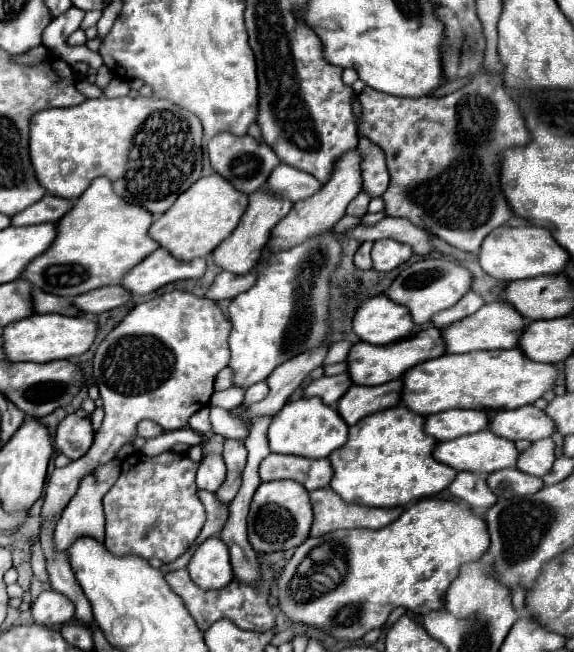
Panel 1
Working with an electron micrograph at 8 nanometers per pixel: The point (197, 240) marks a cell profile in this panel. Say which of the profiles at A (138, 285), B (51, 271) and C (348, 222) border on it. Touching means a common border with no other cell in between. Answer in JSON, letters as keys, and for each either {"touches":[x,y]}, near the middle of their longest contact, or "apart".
{"A":{"touches":[178,258]},"B":{"touches":[151,237]},"C":"apart"}

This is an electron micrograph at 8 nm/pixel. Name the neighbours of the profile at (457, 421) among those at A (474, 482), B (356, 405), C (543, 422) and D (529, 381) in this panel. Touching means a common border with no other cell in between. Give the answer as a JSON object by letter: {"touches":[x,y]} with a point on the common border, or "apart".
{"A":"apart","B":"apart","C":{"touches":[488,420]},"D":{"touches":[458,408]}}

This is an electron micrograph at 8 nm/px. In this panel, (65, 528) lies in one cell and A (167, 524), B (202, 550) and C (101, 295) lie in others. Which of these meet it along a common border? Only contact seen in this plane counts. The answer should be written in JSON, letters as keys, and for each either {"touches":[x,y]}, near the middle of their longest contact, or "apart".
{"A":{"touches":[103,508]},"B":"apart","C":"apart"}

